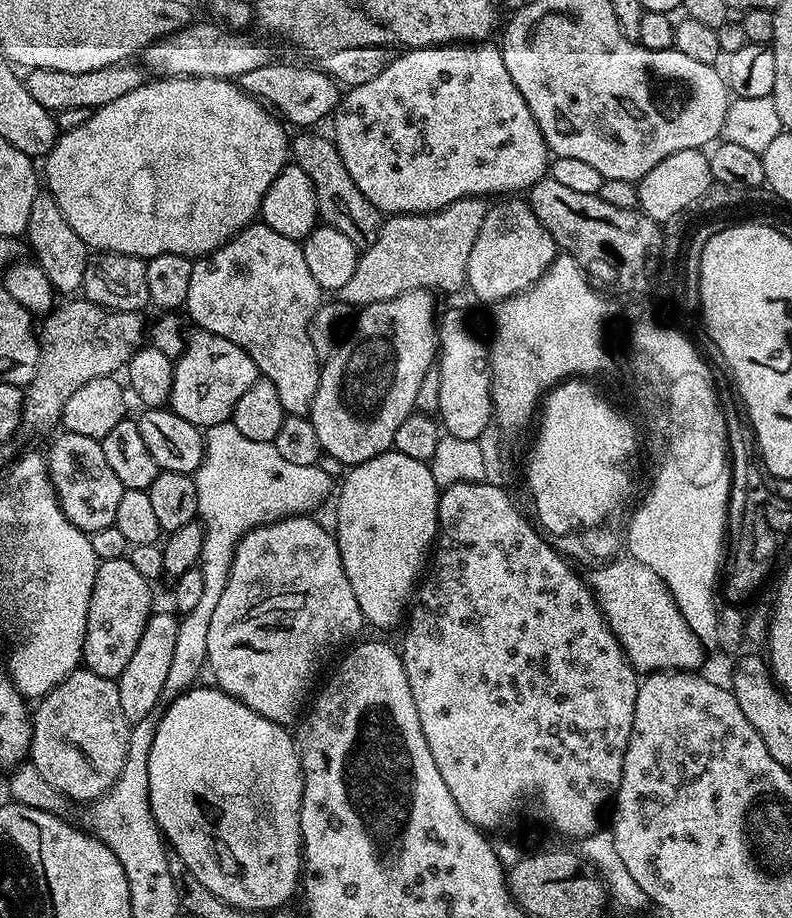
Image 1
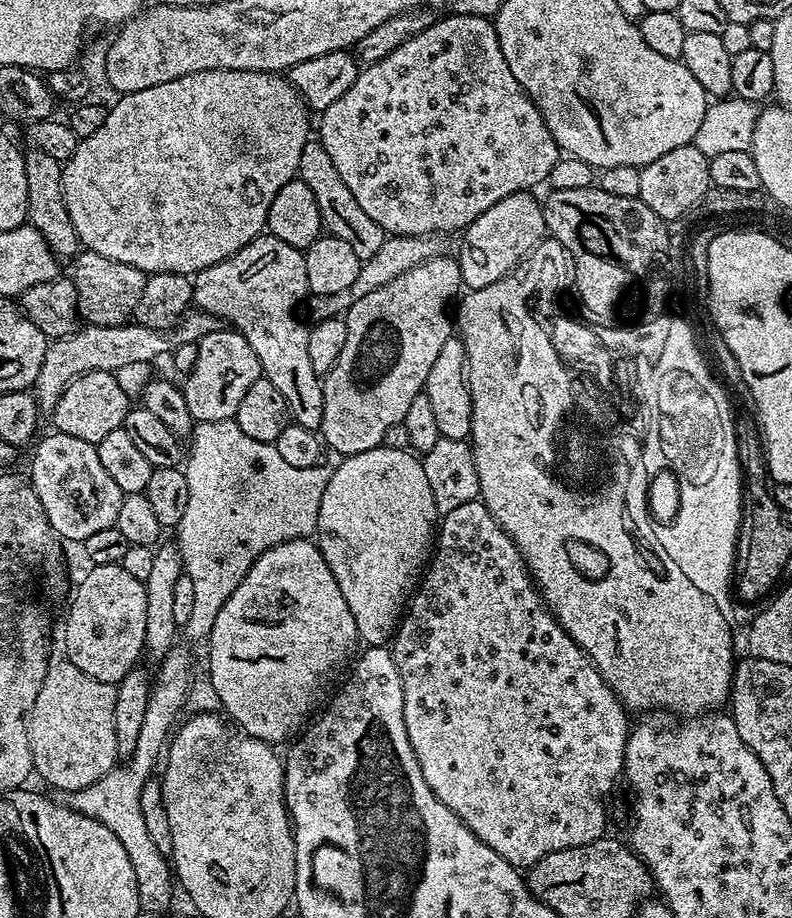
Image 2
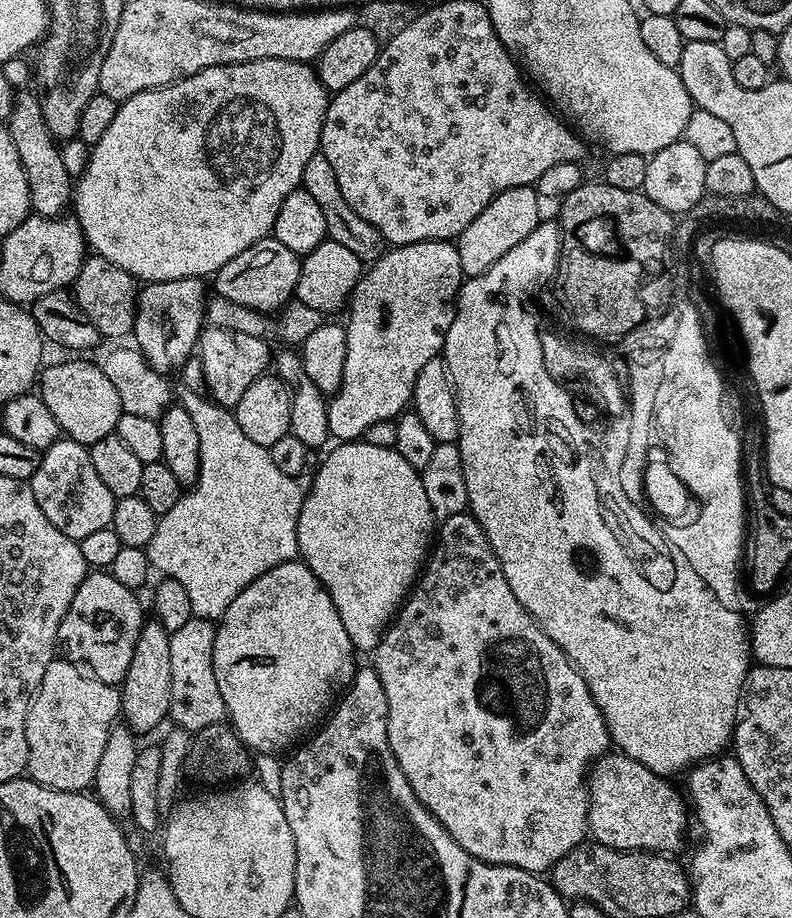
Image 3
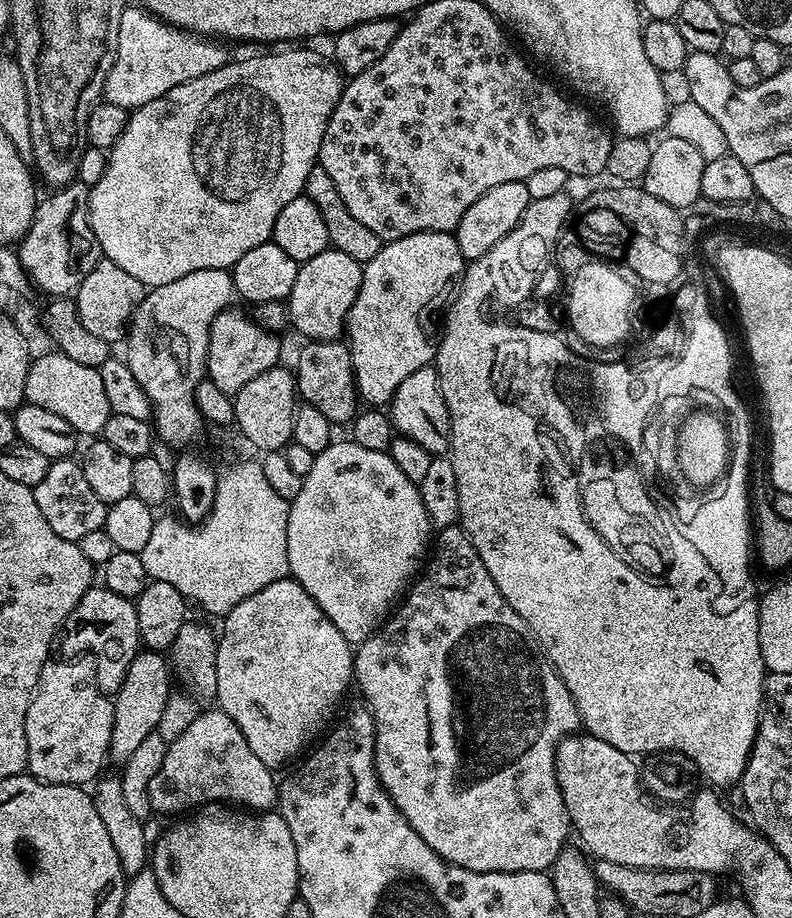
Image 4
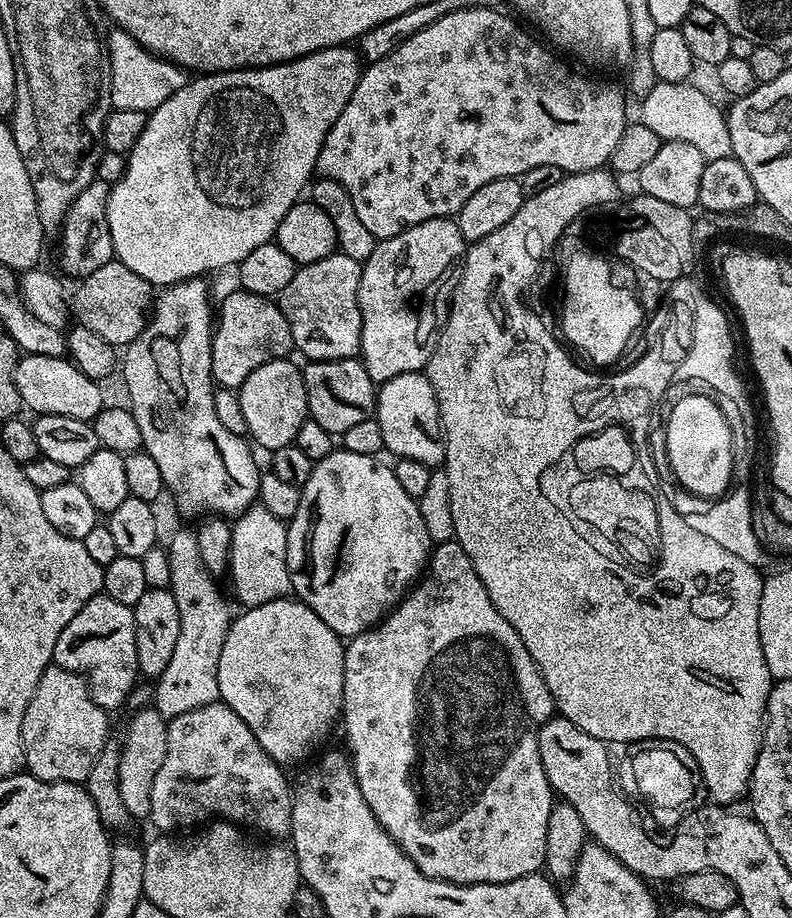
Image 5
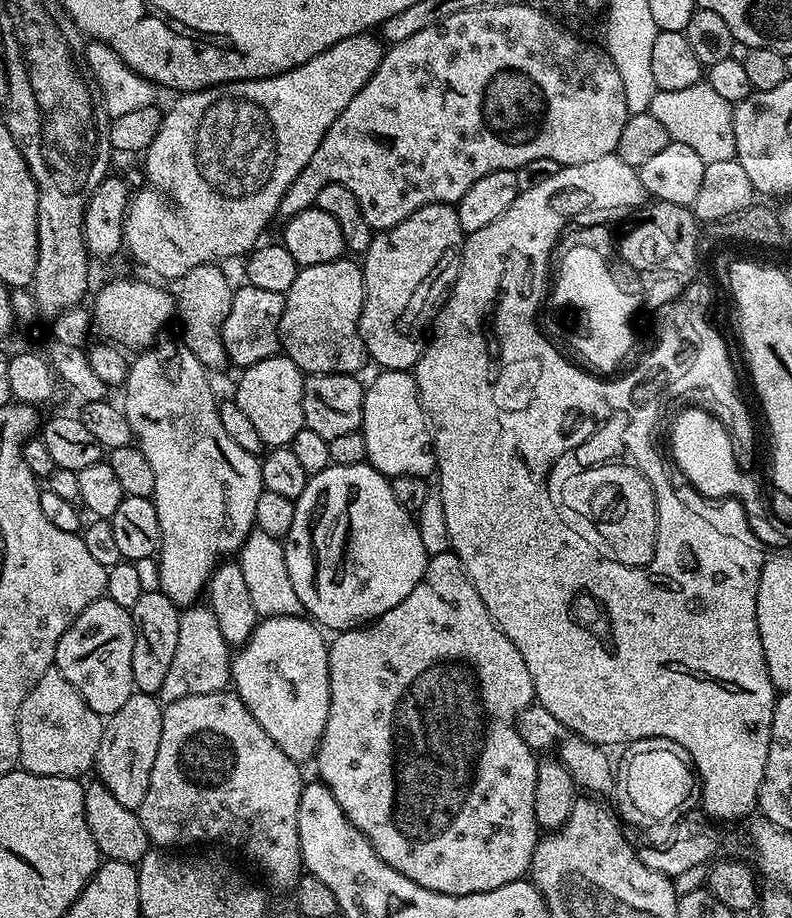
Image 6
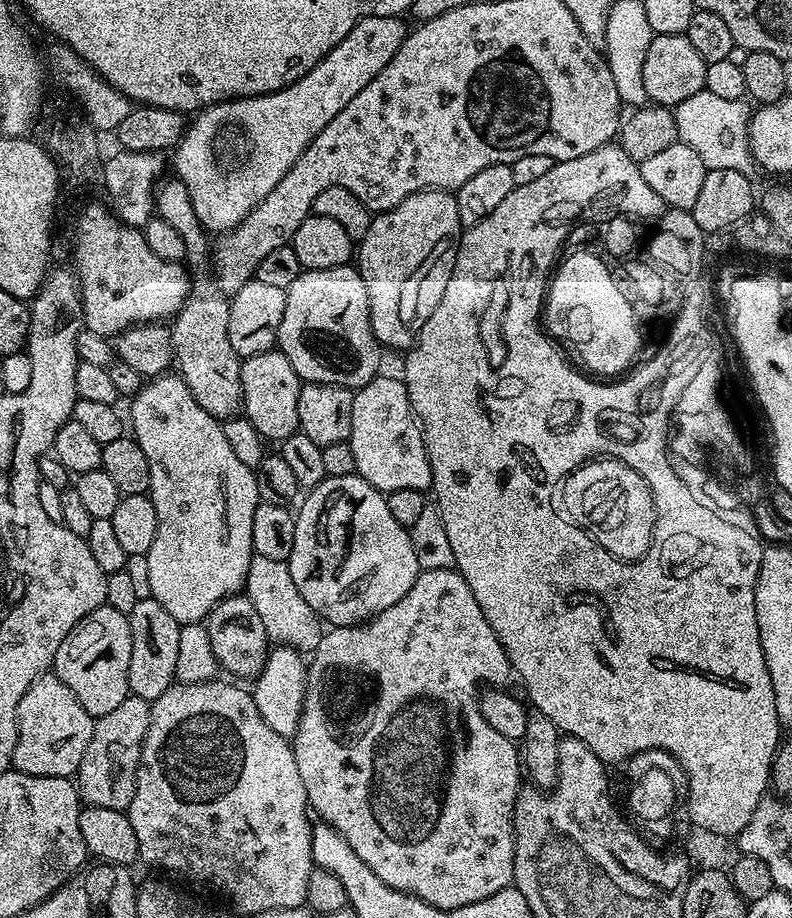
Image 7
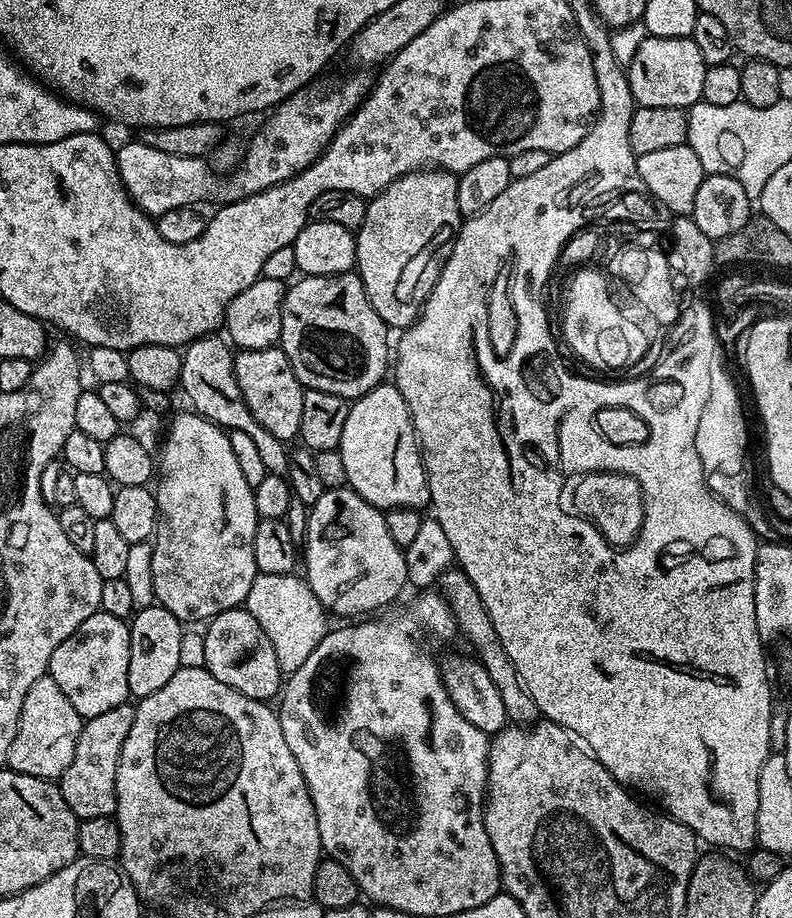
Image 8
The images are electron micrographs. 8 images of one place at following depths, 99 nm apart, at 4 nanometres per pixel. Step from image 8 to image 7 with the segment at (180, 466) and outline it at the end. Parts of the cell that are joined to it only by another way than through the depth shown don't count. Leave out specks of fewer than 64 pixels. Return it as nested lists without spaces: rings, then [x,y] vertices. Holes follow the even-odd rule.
[[[165,374],[149,379],[131,397],[130,432],[142,446],[150,462],[148,492],[158,514],[158,534],[148,551],[148,594],[157,600],[180,625],[199,624],[218,602],[237,595],[247,585],[254,530],[254,510],[262,503],[256,485],[256,473],[239,460],[226,442],[224,425],[194,400],[190,387],[179,374]]]

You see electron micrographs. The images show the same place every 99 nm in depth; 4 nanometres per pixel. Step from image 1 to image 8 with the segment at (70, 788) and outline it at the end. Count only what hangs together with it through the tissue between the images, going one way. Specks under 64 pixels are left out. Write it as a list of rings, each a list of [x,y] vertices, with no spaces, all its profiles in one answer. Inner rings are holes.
[[[45,674],[26,690],[26,702],[22,702],[22,714],[18,718],[18,730],[14,742],[10,742],[7,767],[18,774],[30,774],[34,778],[59,781],[60,775],[74,759],[74,746],[78,746],[78,734],[82,734],[85,719],[70,706],[66,694],[54,678]]]

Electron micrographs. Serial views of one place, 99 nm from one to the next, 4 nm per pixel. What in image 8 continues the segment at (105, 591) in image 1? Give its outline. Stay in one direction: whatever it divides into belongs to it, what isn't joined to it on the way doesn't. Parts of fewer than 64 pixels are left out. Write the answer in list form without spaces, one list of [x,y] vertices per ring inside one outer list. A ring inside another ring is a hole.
[[[95,612],[78,626],[78,630],[62,646],[50,654],[47,675],[58,682],[62,694],[70,701],[70,706],[78,710],[85,720],[114,706],[129,703],[128,675],[130,674],[130,624],[128,620],[114,618],[114,614]]]

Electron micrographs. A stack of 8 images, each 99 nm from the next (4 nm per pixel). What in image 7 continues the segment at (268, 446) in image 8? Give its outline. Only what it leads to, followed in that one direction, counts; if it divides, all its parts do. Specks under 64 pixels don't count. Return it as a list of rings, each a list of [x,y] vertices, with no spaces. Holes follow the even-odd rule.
[[[196,278],[187,300],[171,323],[172,351],[183,380],[194,400],[212,417],[225,420],[237,415],[243,407],[241,390],[241,357],[229,338],[229,299],[213,279]]]

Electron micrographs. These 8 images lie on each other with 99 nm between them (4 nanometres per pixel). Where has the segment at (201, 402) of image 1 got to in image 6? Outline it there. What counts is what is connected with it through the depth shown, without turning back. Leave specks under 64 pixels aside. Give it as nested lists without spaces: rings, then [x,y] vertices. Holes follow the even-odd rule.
[[[245,283],[244,288],[237,287],[232,294],[230,302],[230,312],[226,316],[222,326],[222,342],[225,343],[225,354],[227,359],[233,364],[237,364],[237,369],[243,370],[254,362],[262,362],[266,358],[277,355],[281,351],[280,343],[280,323],[284,313],[284,293],[274,290],[258,290],[258,286]]]

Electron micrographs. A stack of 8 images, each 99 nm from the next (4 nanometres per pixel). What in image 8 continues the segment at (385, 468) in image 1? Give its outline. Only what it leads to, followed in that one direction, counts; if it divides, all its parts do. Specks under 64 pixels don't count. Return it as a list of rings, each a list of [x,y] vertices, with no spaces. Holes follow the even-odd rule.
[[[350,487],[329,488],[322,498],[318,498],[318,502],[310,506],[308,529],[302,541],[302,575],[310,590],[314,590],[314,598],[318,598],[318,602],[322,602],[324,609],[333,617],[360,618],[387,609],[387,604],[398,599],[403,588],[409,587],[404,551],[398,542],[394,542],[394,538],[390,538],[390,530],[386,530],[386,518],[381,509],[366,502],[366,498]]]

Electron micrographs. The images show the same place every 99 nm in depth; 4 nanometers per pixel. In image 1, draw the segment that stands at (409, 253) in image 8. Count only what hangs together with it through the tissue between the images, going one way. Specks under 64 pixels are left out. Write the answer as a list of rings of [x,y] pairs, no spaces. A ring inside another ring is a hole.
[[[420,289],[363,305],[355,317],[350,335],[333,356],[323,361],[310,419],[321,449],[347,466],[361,464],[389,451],[398,426],[413,415],[418,386],[422,386],[422,378],[426,378],[438,356],[438,311],[432,296],[431,291]]]

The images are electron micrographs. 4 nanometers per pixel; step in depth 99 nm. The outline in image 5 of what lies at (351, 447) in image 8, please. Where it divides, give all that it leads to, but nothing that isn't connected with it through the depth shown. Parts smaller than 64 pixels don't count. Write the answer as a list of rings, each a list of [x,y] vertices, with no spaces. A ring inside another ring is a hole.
[[[411,372],[410,374],[398,374],[398,378],[390,378],[384,384],[379,385],[376,393],[376,410],[374,419],[378,422],[378,426],[382,430],[382,442],[385,449],[390,453],[393,452],[393,457],[401,460],[413,460],[414,462],[422,462],[427,468],[435,469],[437,466],[443,465],[444,462],[444,433],[440,426],[440,411],[438,410],[438,398],[434,398],[434,386],[430,386],[427,375],[424,372]]]

